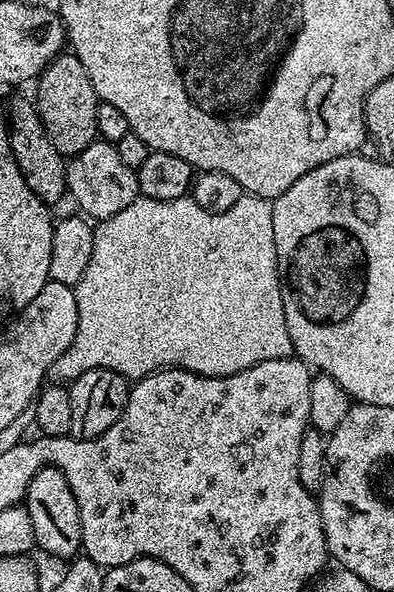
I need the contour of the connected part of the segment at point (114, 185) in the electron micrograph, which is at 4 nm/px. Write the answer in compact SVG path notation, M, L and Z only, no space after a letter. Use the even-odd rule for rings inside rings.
M97 140L91 142L82 152L71 155L66 162L68 168L67 193L81 206L89 219L99 220L114 216L114 212L122 212L126 204L130 204L140 194L135 170L126 168L120 159L115 145L111 142Z

